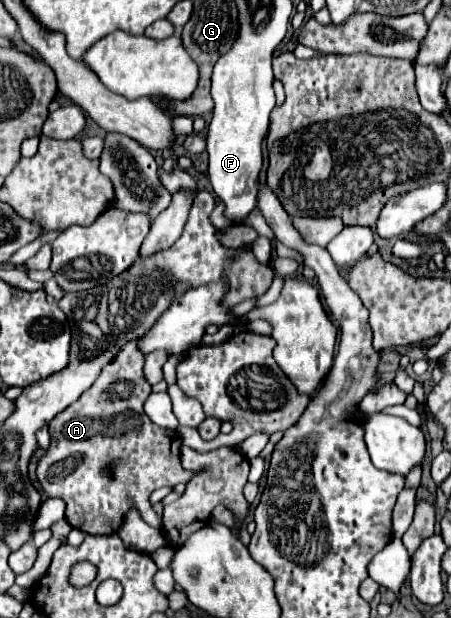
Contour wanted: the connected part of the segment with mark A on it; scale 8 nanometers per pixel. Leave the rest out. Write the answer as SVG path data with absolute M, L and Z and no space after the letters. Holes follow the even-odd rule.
M129 340L123 344L111 364L107 364L93 386L79 396L75 404L71 404L65 412L61 412L51 424L51 448L41 458L37 466L37 478L43 490L49 496L59 496L67 502L67 522L83 530L85 534L113 534L123 524L123 516L127 506L137 506L143 520L161 530L163 520L155 514L149 496L163 486L175 486L187 482L193 472L187 472L179 462L179 434L175 430L161 428L149 420L143 412L143 404L151 394L151 384L143 376L145 358L137 350L137 340ZM107 464L115 464L113 474L103 474L101 468Z

